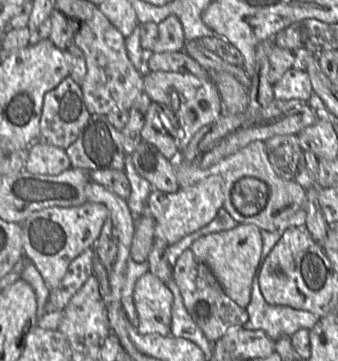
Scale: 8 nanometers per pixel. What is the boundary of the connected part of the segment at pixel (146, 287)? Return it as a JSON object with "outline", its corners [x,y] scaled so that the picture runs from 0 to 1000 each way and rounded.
{"outline":[[[435,751],[399,784],[393,834],[417,928],[500,928],[512,817],[459,762]]]}

